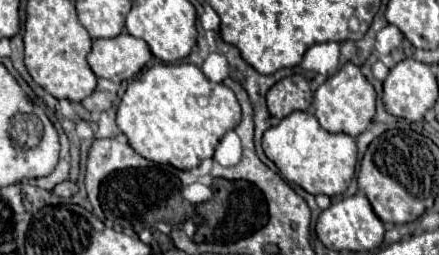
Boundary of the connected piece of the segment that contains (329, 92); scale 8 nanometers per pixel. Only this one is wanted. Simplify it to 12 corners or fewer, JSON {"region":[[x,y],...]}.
{"region":[[345,63],[313,95],[329,133],[357,137],[375,115],[377,93]]}

